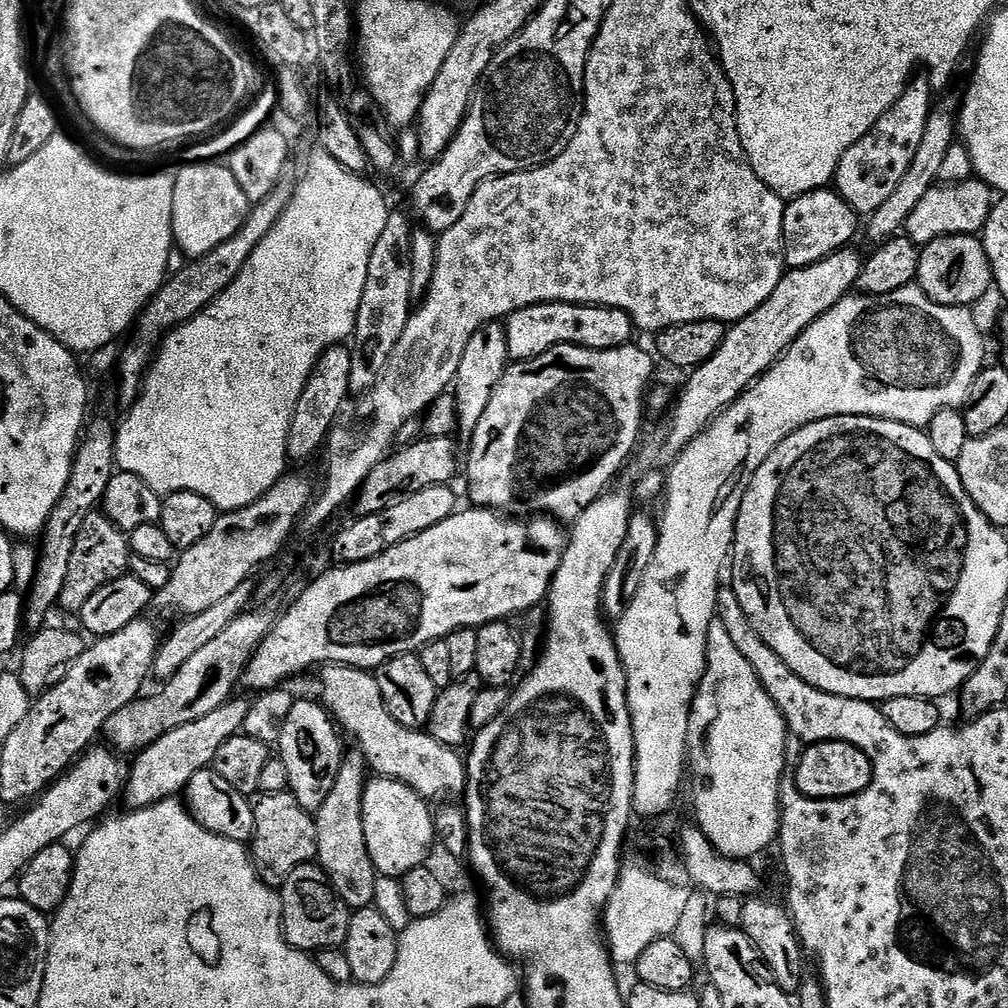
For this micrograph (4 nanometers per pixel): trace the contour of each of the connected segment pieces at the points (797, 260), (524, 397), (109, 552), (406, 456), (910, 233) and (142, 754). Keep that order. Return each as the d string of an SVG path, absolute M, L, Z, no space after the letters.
M815 188L813 192L807 192L801 196L793 196L784 206L784 258L789 269L805 268L806 266L826 258L830 254L847 248L853 242L856 232L858 236L858 224L856 228L857 213L841 199L831 188Z
M629 342L623 348L580 348L576 344L559 344L533 360L509 363L496 384L494 394L490 398L490 406L486 406L474 434L470 437L469 444L472 445L468 448L468 496L472 500L469 501L475 507L491 508L493 512L511 514L516 518L524 518L529 514L543 514L557 522L574 522L595 500L599 500L611 485L608 483L615 478L616 471L627 462L632 447L634 452L641 439L640 423L644 420L646 393L653 383L651 380L654 356L651 351L643 352L634 345L635 343Z
M93 510L82 522L82 530L74 542L74 554L70 554L70 570L62 586L59 607L72 614L79 614L82 606L102 586L128 572L128 537L103 511Z
M424 436L400 446L404 448L397 447L395 451L385 456L384 460L370 470L359 491L356 492L355 515L380 516L390 506L394 506L394 502L410 494L418 494L418 490L426 490L426 486L451 485L452 479L456 476L456 448L452 442L447 436L442 438Z
M969 178L957 184L937 183L926 190L914 210L910 210L910 218L906 218L902 229L903 235L918 246L929 244L942 236L976 236L983 233L993 203L992 189L981 180Z
M233 698L218 710L206 714L206 718L186 722L186 726L178 726L162 734L162 738L158 738L153 744L141 748L130 760L128 781L124 783L122 793L123 803L128 803L127 807L135 810L179 797L187 789L190 778L198 774L198 770L211 768L214 754L218 754L222 742L226 742L226 738L241 735L246 714L250 714L249 701Z

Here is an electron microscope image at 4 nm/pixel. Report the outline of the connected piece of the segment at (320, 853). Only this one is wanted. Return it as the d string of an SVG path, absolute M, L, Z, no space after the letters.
M352 750L340 763L338 778L334 778L334 790L326 794L326 802L314 814L316 821L316 860L324 869L329 884L340 896L349 909L373 907L375 882L378 877L370 850L366 850L366 830L362 826L362 798L364 786L369 779L370 769L364 755L359 750Z

